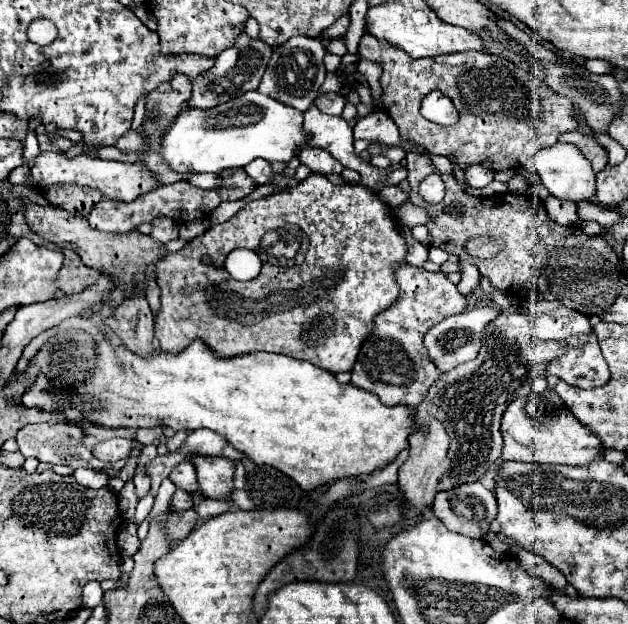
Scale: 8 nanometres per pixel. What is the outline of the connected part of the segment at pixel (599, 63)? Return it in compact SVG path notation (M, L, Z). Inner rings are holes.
M586 60L584 66L586 66L586 70L594 72L594 74L606 74L606 72L612 70L612 66L608 62L604 62L604 60Z

